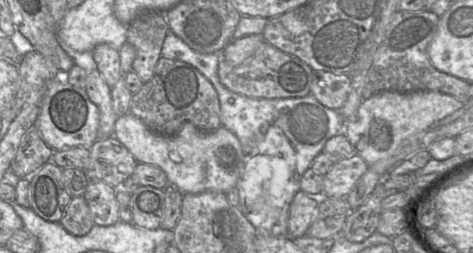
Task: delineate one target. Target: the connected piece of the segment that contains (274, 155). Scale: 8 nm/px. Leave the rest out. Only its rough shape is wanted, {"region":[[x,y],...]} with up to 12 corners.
{"region":[[171,30],[161,53],[212,83],[244,167],[238,208],[288,237],[301,177],[343,130],[311,94],[247,97],[218,77],[220,53]]}

